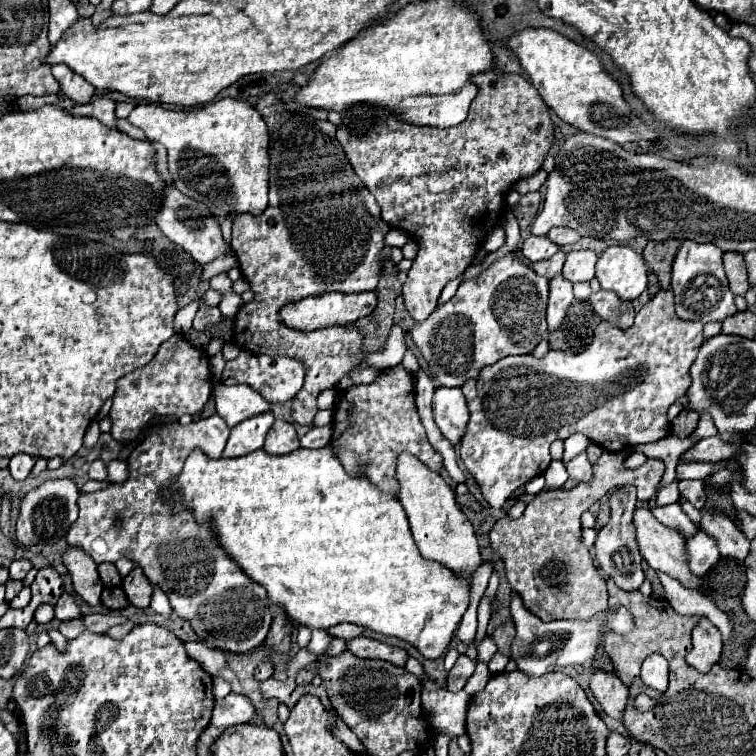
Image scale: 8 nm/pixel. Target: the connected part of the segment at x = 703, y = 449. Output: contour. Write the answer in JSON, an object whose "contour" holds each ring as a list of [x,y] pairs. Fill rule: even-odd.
{"contour":[[[719,435],[717,437],[707,437],[701,439],[697,445],[689,447],[679,463],[689,463],[689,461],[697,461],[697,463],[707,463],[707,461],[715,461],[715,459],[727,459],[733,457],[737,453],[735,447],[731,447],[729,443],[725,443]]]}

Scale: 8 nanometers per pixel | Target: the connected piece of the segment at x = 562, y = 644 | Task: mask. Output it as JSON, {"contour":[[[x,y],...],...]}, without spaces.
{"contour":[[[517,593],[511,597],[511,615],[517,627],[517,637],[511,647],[511,657],[515,659],[519,671],[527,675],[543,675],[553,671],[555,667],[581,667],[585,663],[591,663],[599,645],[603,643],[607,633],[627,635],[633,631],[633,615],[625,607],[609,607],[605,613],[591,617],[589,621],[573,619],[573,621],[541,621],[533,613],[529,613],[519,599]]]}

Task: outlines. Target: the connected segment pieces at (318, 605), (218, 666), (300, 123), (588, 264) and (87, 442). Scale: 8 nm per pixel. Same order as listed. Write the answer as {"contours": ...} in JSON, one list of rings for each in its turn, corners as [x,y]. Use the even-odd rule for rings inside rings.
{"contours":[[[[323,447],[317,451],[297,449],[291,455],[283,455],[283,457],[273,457],[261,449],[261,451],[255,451],[245,457],[237,457],[237,459],[223,459],[223,457],[211,459],[201,449],[195,449],[185,459],[185,465],[183,465],[179,477],[173,479],[173,483],[161,491],[163,501],[173,499],[173,495],[179,495],[181,505],[193,513],[193,519],[197,525],[211,525],[213,539],[217,541],[217,545],[225,553],[229,553],[229,557],[241,567],[241,571],[251,581],[263,585],[267,591],[267,599],[273,605],[281,607],[287,613],[287,617],[297,625],[333,627],[339,623],[355,623],[355,625],[373,629],[381,635],[403,639],[403,641],[415,645],[423,657],[437,659],[447,651],[447,645],[449,645],[451,637],[455,635],[459,621],[469,605],[469,583],[461,583],[461,579],[457,579],[453,575],[453,571],[449,571],[445,565],[439,565],[439,563],[433,563],[433,561],[427,561],[421,557],[421,553],[417,551],[417,545],[413,543],[413,537],[409,531],[409,521],[405,519],[405,511],[399,505],[399,501],[393,499],[391,495],[385,495],[379,489],[375,489],[365,477],[347,475],[343,465],[337,461],[337,457],[333,455],[333,451],[329,447]]],[[[185,643],[189,657],[193,657],[195,661],[199,661],[199,665],[211,673],[217,675],[223,667],[225,667],[225,655],[219,649],[209,649],[201,643]]],[[[283,93],[261,95],[255,103],[255,109],[267,123],[269,129],[269,205],[261,215],[241,213],[233,219],[231,247],[239,259],[243,277],[251,283],[255,299],[245,303],[235,319],[235,341],[239,347],[265,353],[265,355],[283,355],[299,359],[305,365],[305,383],[301,395],[319,395],[323,389],[331,389],[339,383],[343,375],[351,375],[353,383],[369,383],[379,375],[377,369],[357,367],[361,353],[363,337],[355,331],[343,331],[341,327],[317,329],[317,331],[293,331],[279,323],[277,311],[289,301],[297,301],[309,295],[319,295],[325,291],[339,293],[363,293],[375,291],[379,281],[379,263],[383,251],[383,237],[389,231],[389,225],[381,221],[379,207],[373,195],[365,189],[361,179],[357,179],[351,169],[341,145],[335,139],[335,125],[329,121],[317,121],[309,115],[299,115],[283,109]]],[[[571,251],[567,253],[561,273],[571,283],[591,281],[595,277],[595,263],[597,255],[593,251]]],[[[93,421],[91,425],[89,425],[89,429],[87,429],[87,433],[85,433],[85,439],[83,439],[83,445],[85,447],[95,447],[97,445],[97,441],[99,441],[99,435],[101,435],[101,431],[99,431],[99,423],[97,421]]]]}

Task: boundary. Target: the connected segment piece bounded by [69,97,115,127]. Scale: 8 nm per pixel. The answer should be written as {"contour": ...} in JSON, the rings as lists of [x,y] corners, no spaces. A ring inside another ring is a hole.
{"contour":[[[99,97],[87,105],[73,105],[69,109],[73,115],[95,117],[107,127],[115,127],[115,101],[109,97]]]}

